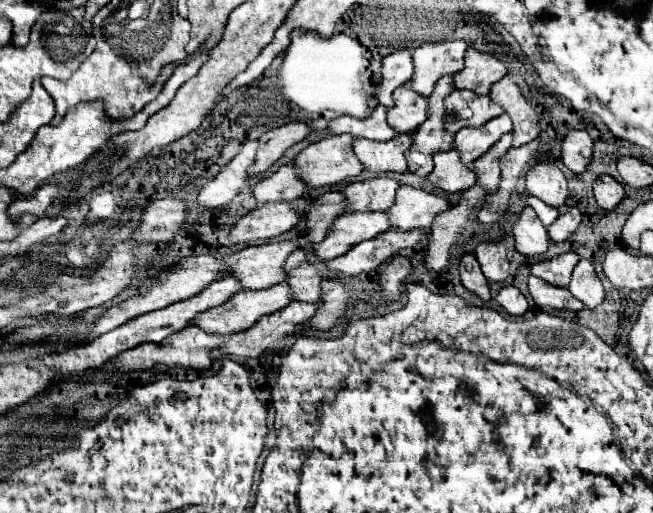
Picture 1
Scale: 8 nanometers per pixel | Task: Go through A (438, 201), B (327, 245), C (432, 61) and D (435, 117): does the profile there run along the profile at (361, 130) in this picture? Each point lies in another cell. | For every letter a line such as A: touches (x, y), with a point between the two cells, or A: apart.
A: apart
B: apart
C: apart
D: apart

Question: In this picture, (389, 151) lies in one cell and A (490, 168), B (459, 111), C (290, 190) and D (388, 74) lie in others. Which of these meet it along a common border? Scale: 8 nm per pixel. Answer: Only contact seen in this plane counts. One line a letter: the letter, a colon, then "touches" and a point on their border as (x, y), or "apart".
A: apart
B: apart
C: apart
D: apart

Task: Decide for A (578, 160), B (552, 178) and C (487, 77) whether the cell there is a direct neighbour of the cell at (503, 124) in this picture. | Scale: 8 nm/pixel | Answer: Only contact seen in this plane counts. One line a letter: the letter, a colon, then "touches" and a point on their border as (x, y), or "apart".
A: apart
B: apart
C: apart

